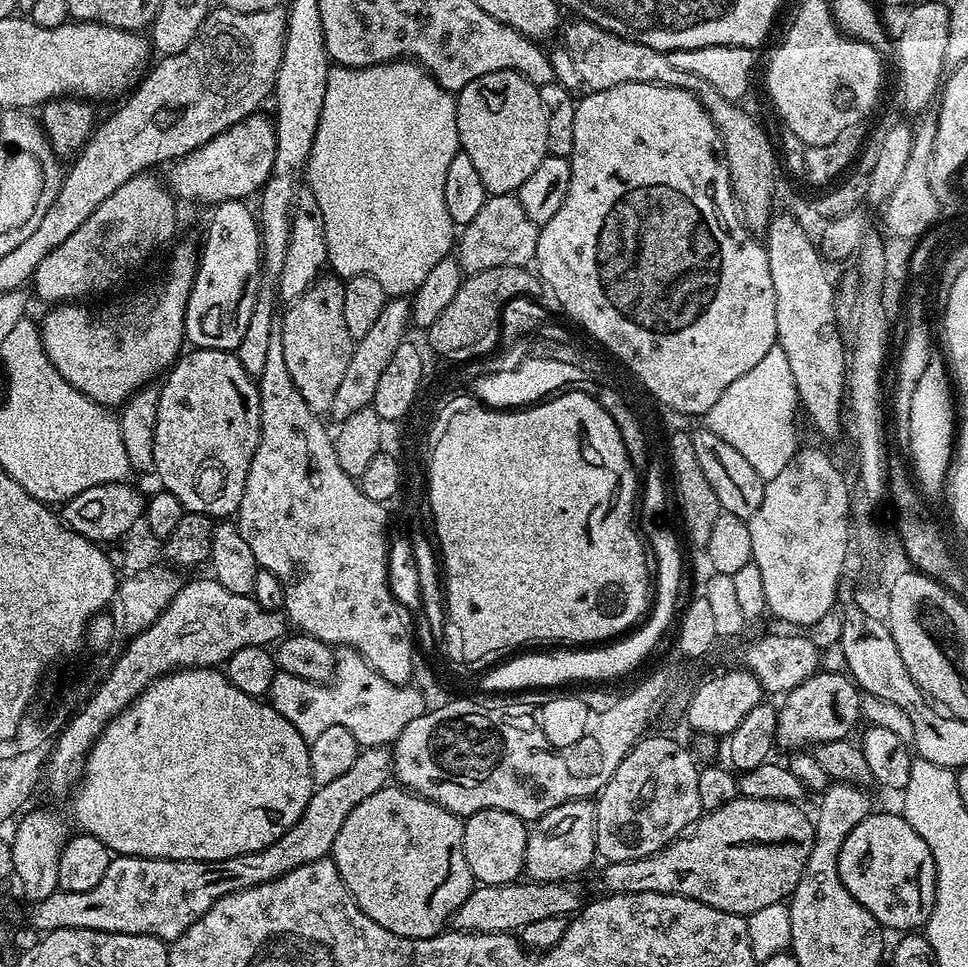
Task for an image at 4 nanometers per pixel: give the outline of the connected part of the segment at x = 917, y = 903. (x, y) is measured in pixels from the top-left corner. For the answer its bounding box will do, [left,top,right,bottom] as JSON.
[838,811,936,934]

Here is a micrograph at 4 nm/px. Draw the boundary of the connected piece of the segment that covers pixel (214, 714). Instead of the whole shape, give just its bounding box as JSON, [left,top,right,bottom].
[72,668,314,860]

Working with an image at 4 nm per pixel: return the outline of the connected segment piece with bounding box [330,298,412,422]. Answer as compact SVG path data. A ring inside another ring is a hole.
M392 298L384 305L382 314L374 322L374 327L367 334L362 334L360 340L355 341L350 354L350 366L346 366L346 374L338 386L338 394L334 394L332 411L333 421L345 420L350 414L369 407L374 398L374 390L378 386L378 378L382 378L382 370L386 370L394 350L398 350L400 343L409 335L412 306L407 299Z

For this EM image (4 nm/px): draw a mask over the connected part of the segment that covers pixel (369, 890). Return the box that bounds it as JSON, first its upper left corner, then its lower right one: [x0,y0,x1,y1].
[330,786,474,940]

